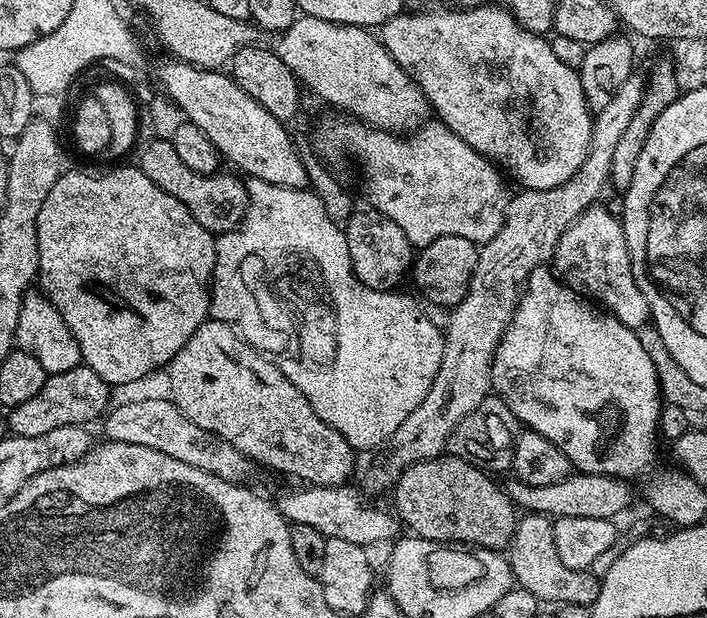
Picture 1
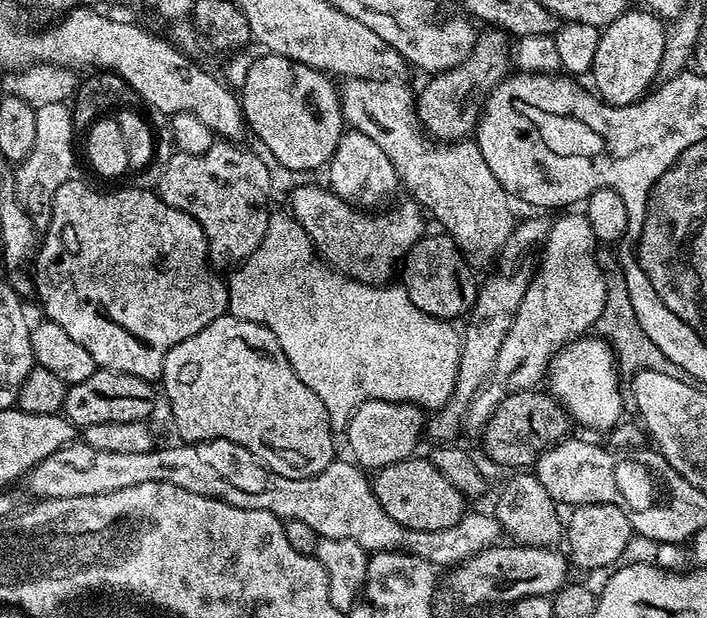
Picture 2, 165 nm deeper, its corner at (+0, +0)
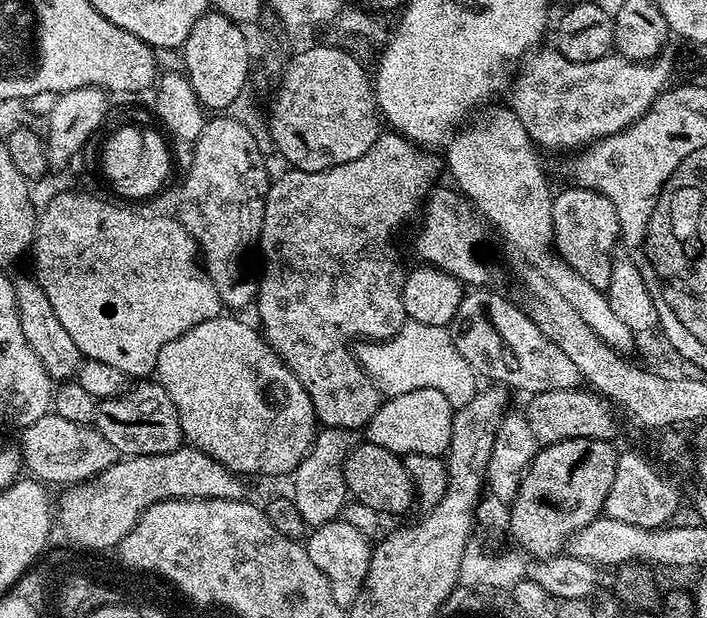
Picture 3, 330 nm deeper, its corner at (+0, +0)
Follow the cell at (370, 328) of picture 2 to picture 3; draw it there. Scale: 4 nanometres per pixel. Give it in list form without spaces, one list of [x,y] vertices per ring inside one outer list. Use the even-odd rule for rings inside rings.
[[[408,320],[400,327],[399,334],[392,336],[391,339],[368,340],[358,347],[357,360],[385,397],[402,395],[422,387],[433,387],[434,390],[446,394],[450,406],[457,409],[466,406],[466,402],[470,402],[470,398],[474,398],[474,394],[478,391],[476,372],[470,366],[470,362],[466,362],[466,358],[458,354],[458,346],[454,346],[448,328],[426,326]]]

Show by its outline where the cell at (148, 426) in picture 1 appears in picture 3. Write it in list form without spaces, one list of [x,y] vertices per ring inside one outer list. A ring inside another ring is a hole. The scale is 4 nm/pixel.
[[[55,414],[38,418],[38,422],[23,429],[19,436],[18,447],[23,467],[27,471],[29,468],[32,471],[29,473],[35,479],[48,486],[82,484],[85,480],[91,480],[102,470],[106,470],[118,459],[114,446],[110,446],[108,439],[95,426],[66,422],[66,418]]]

